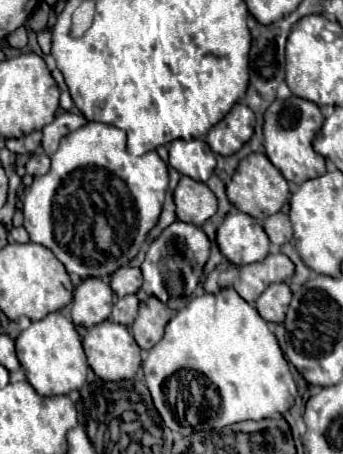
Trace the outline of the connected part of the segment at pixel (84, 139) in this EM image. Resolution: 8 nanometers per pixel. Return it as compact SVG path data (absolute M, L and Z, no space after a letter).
M88 121L84 127L80 127L80 129L72 131L72 133L68 133L68 135L62 139L58 151L52 155L50 171L48 171L46 175L34 177L34 183L30 185L30 189L26 191L26 195L24 195L24 199L22 199L22 201L24 201L24 207L22 207L22 211L24 211L24 227L26 227L28 235L30 235L30 241L32 241L32 243L40 243L40 245L52 249L54 255L58 257L58 261L66 267L66 271L68 271L68 273L74 273L74 275L78 275L78 277L82 277L82 279L84 279L84 277L108 279L108 275L112 275L112 273L118 271L120 267L128 265L130 259L136 257L136 253L138 253L138 251L144 247L144 243L146 243L148 231L156 225L156 219L160 217L162 203L164 203L164 193L166 193L166 189L168 189L168 165L158 157L156 151L148 151L148 153L144 153L142 157L136 157L136 155L126 153L124 143L122 143L122 145L118 145L118 149L116 149L116 151L118 151L116 155L112 155L112 157L104 155L106 145L104 145L104 137L102 137L102 125L106 125L106 123Z

